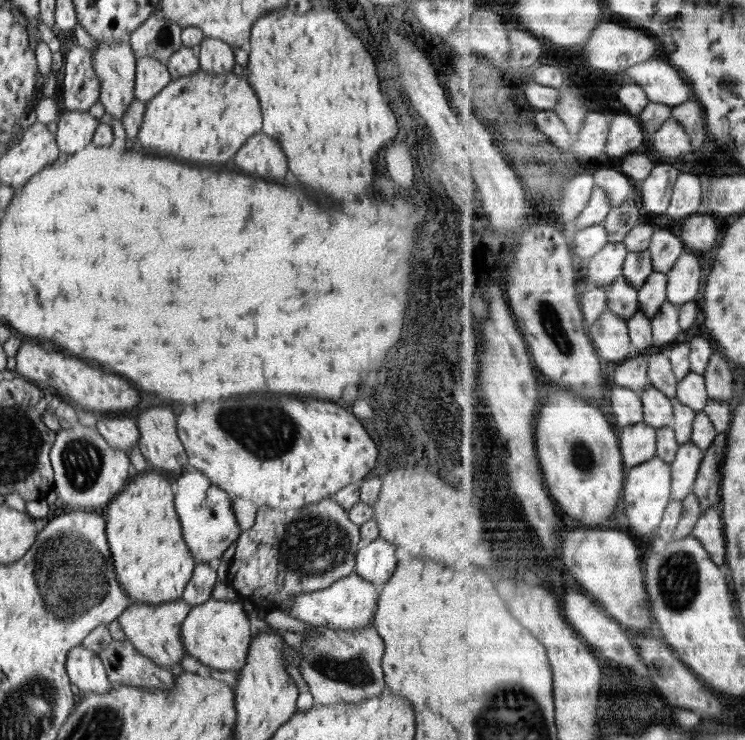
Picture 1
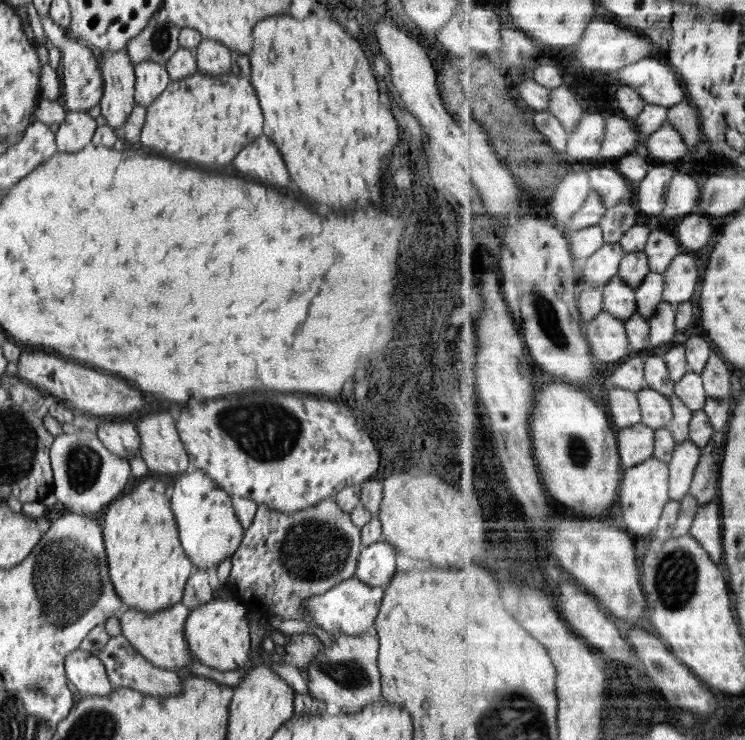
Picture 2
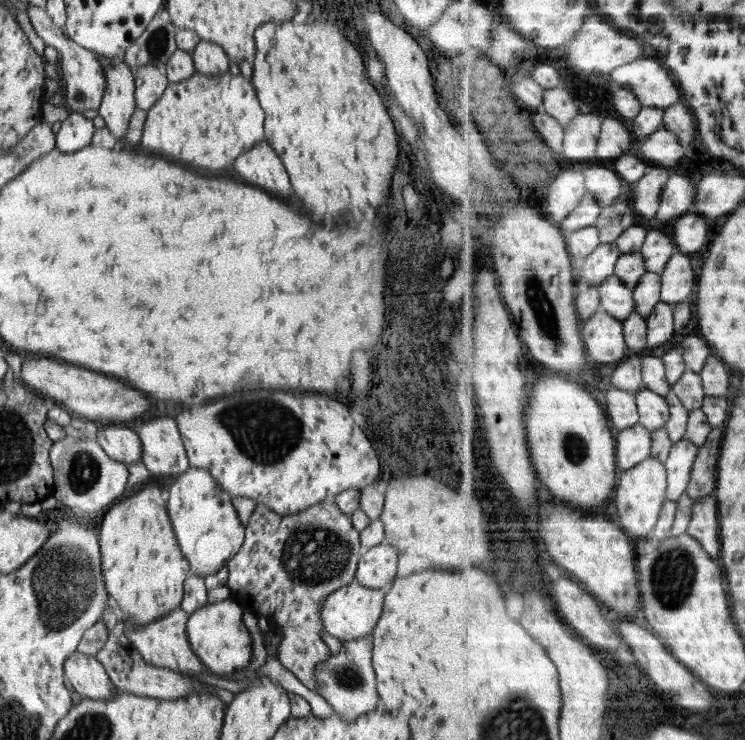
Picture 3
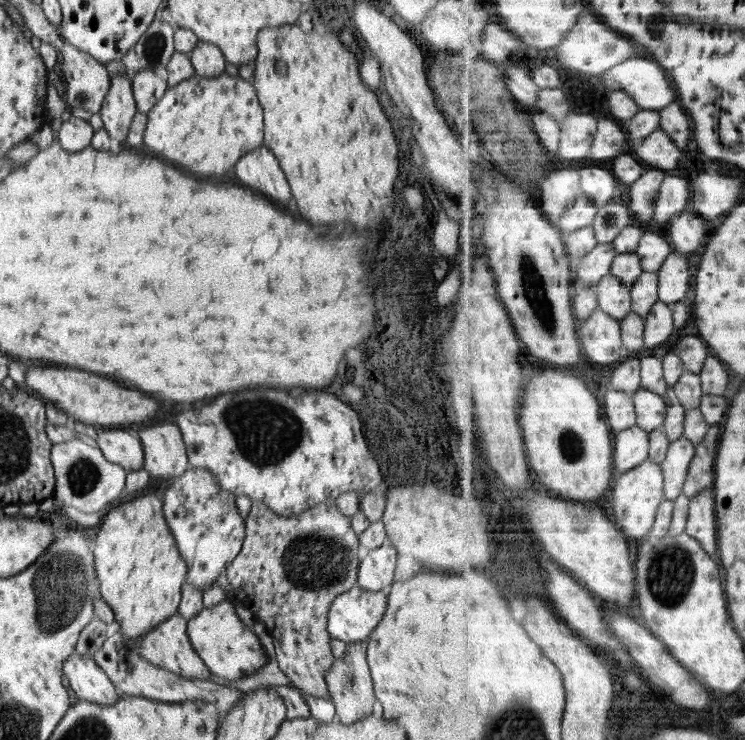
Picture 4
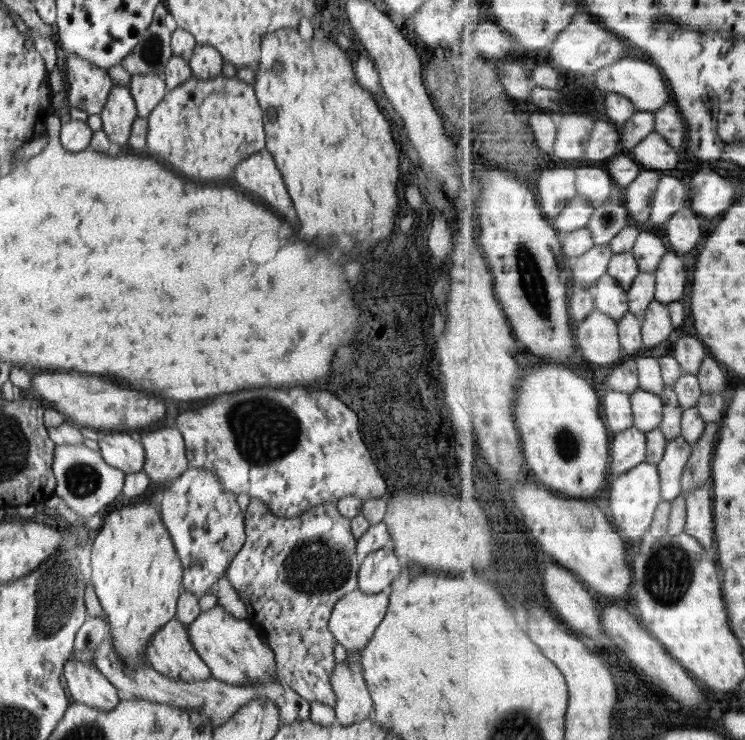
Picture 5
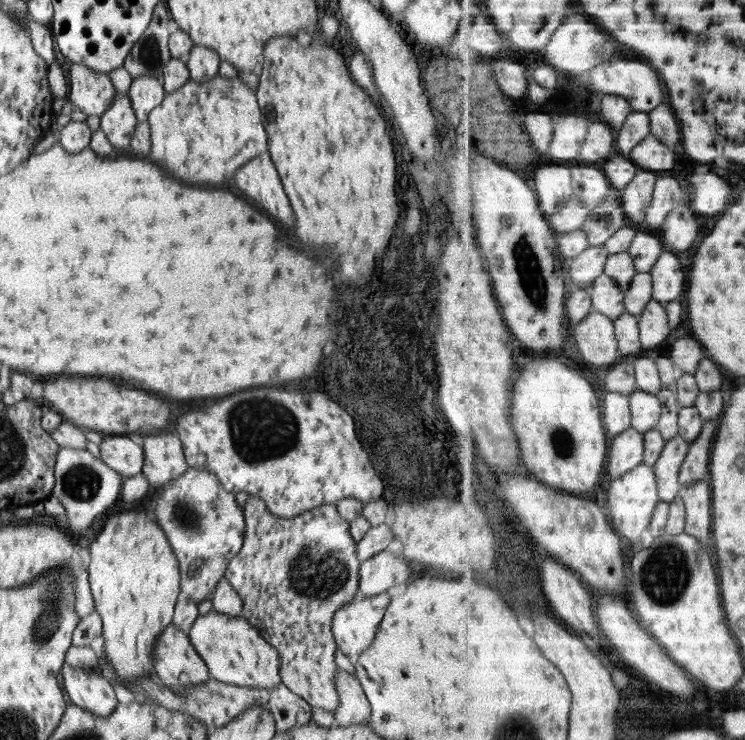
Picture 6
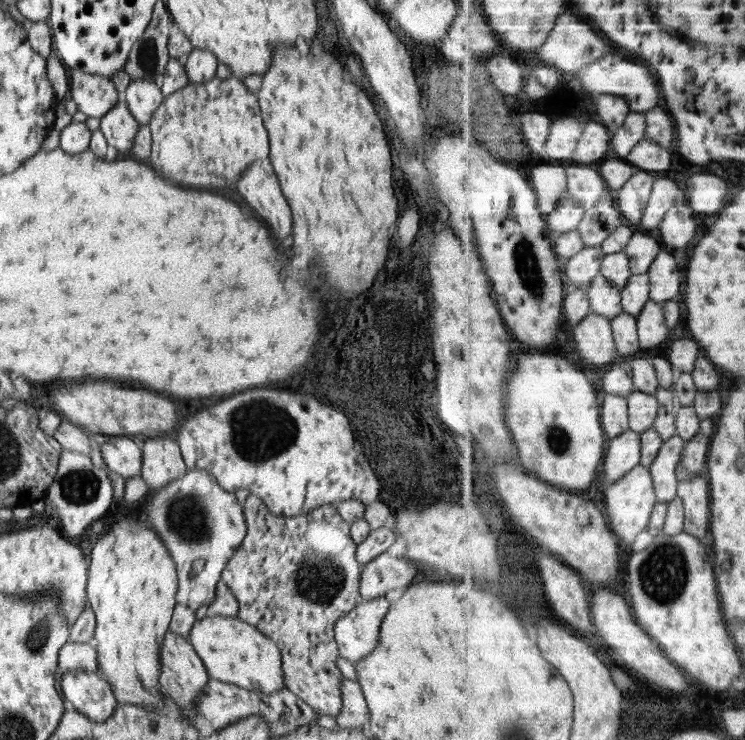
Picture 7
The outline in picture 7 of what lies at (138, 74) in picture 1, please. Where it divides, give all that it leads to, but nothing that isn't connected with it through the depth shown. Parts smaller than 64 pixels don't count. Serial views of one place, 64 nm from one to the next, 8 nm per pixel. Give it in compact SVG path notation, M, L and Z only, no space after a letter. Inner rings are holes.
M149 80L131 81L124 98L126 106L140 127L149 125L152 114L165 99L160 85Z

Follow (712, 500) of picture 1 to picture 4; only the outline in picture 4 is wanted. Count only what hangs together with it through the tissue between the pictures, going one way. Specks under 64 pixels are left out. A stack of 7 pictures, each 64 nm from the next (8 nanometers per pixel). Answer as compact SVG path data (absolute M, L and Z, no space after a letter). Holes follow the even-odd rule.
M726 422L714 424L704 442L698 443L699 452L691 466L691 476L685 492L688 496L702 494L717 484L717 464L724 442Z

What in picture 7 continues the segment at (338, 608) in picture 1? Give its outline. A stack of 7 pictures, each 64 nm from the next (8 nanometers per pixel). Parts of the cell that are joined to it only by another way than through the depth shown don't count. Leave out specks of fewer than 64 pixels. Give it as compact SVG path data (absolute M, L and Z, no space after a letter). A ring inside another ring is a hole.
M385 596L369 601L359 600L348 614L336 621L334 634L340 657L354 665L376 648L389 605Z

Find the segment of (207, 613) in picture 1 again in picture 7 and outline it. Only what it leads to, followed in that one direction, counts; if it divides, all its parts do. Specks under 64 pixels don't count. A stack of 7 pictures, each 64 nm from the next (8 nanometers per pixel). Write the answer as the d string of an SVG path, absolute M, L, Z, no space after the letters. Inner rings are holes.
M218 615L195 619L186 639L202 659L210 679L266 694L285 687L281 652L274 641L238 617Z

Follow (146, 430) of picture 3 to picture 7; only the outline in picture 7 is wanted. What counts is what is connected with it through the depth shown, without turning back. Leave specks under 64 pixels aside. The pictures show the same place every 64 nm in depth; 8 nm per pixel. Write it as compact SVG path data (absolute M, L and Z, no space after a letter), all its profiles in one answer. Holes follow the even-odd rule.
M170 437L145 438L140 478L149 488L161 489L188 472L176 441Z

